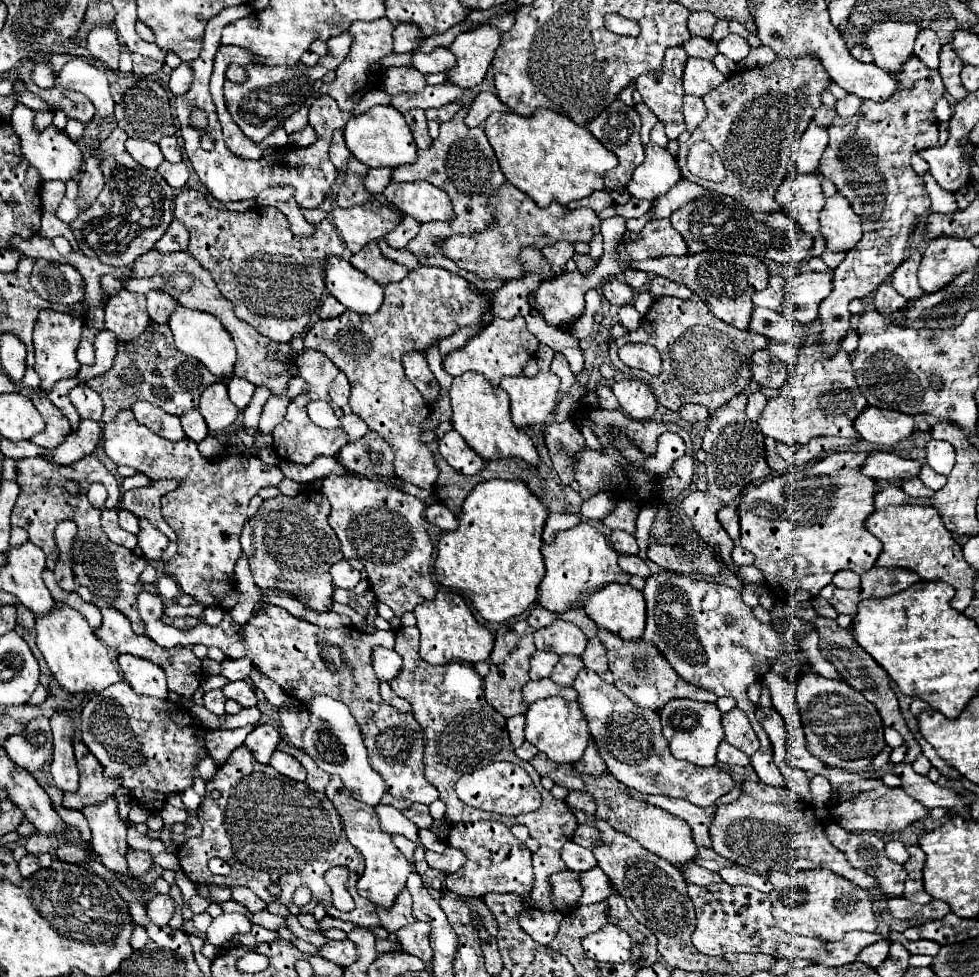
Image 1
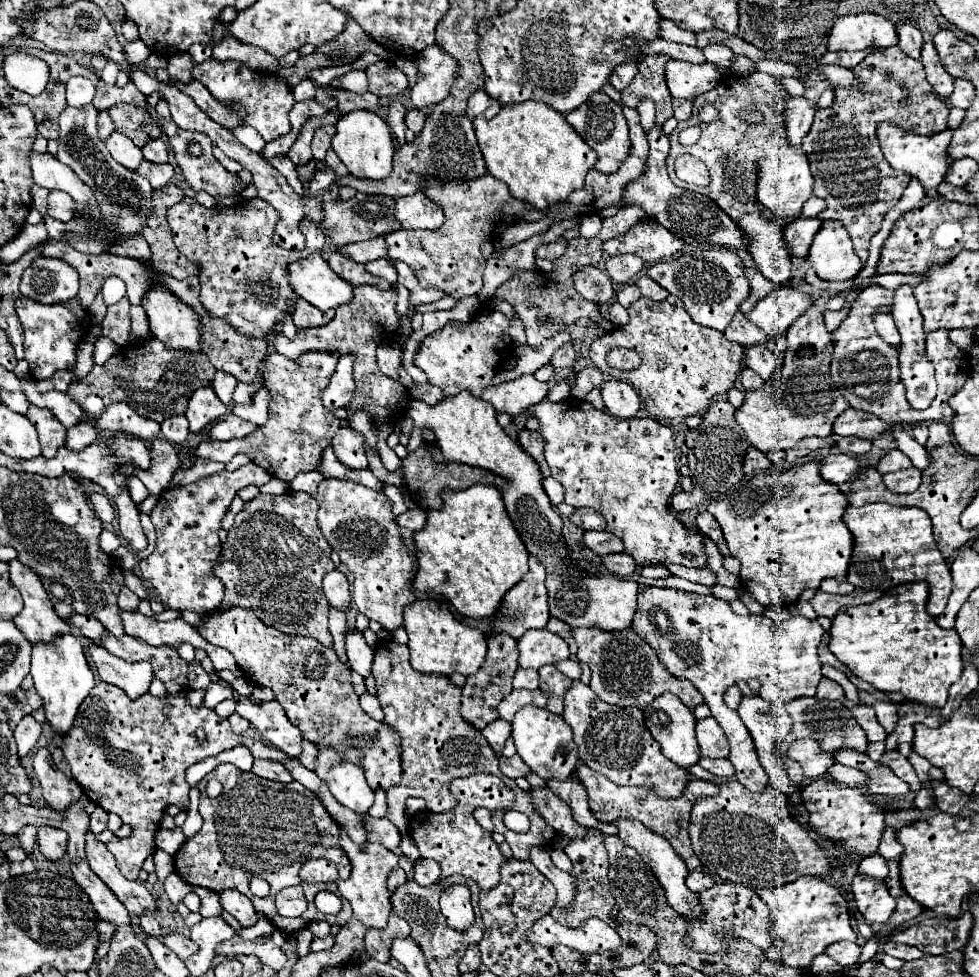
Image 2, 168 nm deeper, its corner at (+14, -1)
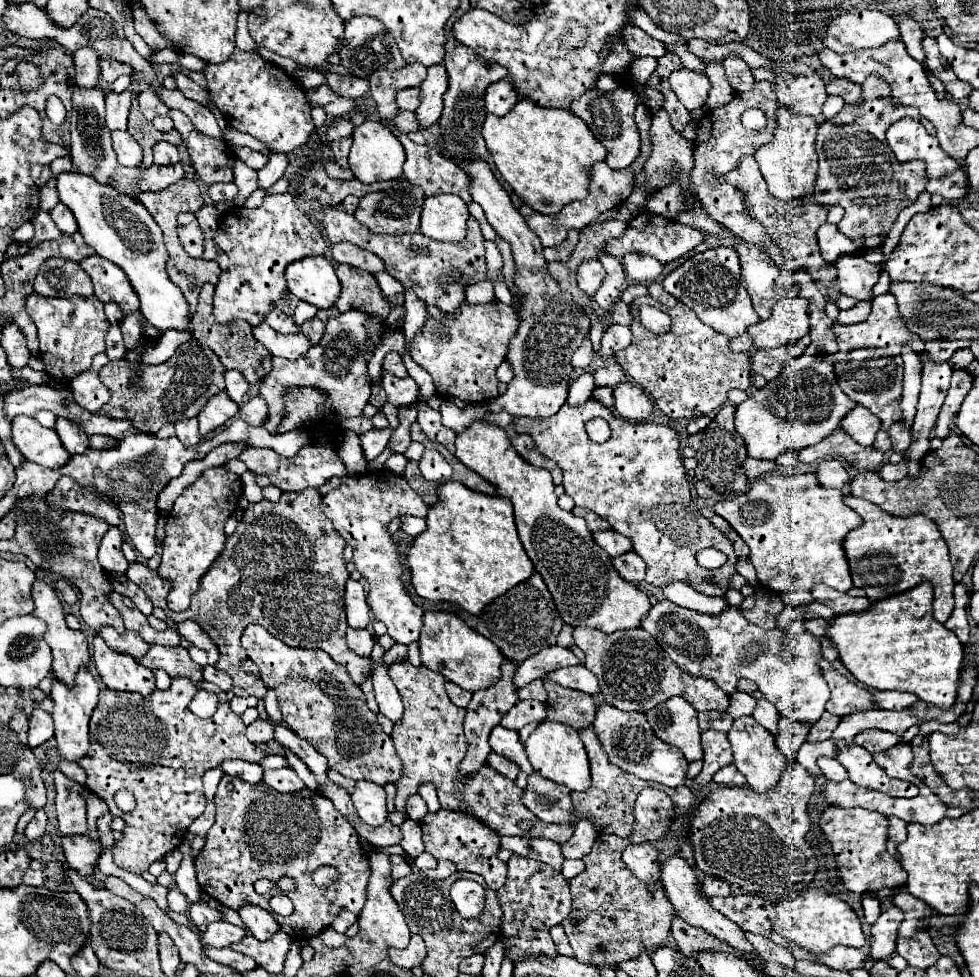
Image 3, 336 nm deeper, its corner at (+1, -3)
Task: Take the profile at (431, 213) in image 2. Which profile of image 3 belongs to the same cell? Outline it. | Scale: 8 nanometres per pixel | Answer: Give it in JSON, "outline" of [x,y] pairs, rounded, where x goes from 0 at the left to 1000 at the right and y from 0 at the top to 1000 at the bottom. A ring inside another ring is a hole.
{"outline":[[[441,200],[431,212],[429,238],[445,247],[468,249],[476,243],[478,222],[478,212],[468,200]]]}

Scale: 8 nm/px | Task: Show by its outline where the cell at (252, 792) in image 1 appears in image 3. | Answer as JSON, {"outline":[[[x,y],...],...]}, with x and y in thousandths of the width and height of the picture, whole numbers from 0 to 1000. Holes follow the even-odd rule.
{"outline":[[[229,793],[219,814],[219,824],[221,840],[212,851],[204,875],[198,879],[202,904],[217,920],[239,932],[249,926],[264,926],[278,934],[274,926],[276,918],[290,914],[282,904],[288,898],[296,898],[302,910],[292,912],[292,916],[300,922],[300,934],[296,939],[280,934],[280,941],[298,961],[323,959],[349,930],[362,937],[370,932],[378,898],[376,873],[366,863],[360,844],[337,824],[337,820],[333,820],[333,816],[313,806],[296,814],[284,812],[270,801],[255,803],[243,795]],[[233,801],[239,803],[237,810],[231,808]],[[331,885],[341,887],[345,900],[335,908],[323,908],[319,904],[319,894]],[[264,900],[274,900],[280,908],[272,916],[264,916],[259,912]]]}

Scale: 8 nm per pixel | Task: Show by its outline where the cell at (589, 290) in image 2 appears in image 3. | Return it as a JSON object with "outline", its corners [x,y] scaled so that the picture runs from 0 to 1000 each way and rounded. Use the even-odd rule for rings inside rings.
{"outline":[[[603,265],[603,267],[597,267],[594,273],[590,273],[590,294],[601,302],[601,304],[607,304],[607,300],[611,298],[611,294],[615,292],[617,288],[617,273],[611,265]]]}

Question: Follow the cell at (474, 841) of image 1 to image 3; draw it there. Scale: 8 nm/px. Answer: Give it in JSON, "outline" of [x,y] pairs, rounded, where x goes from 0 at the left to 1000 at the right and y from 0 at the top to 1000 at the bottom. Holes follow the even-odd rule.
{"outline":[[[447,830],[447,832],[435,832],[435,836],[429,840],[431,846],[431,859],[435,873],[443,875],[445,879],[458,879],[466,883],[468,892],[480,892],[494,898],[496,906],[505,912],[509,912],[517,902],[517,883],[513,883],[507,873],[511,869],[511,857],[507,851],[496,846],[492,840],[486,840],[482,836],[476,836],[468,830]]]}

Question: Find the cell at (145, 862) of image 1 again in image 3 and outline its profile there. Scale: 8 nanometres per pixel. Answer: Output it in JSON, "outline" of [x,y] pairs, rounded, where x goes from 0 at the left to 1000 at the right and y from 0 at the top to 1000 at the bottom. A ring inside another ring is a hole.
{"outline":[[[178,693],[174,705],[157,707],[157,711],[153,713],[145,713],[143,709],[112,707],[112,705],[102,707],[100,722],[92,736],[92,771],[82,779],[82,783],[90,793],[88,806],[104,820],[108,820],[114,834],[125,836],[129,840],[125,849],[125,859],[121,859],[114,869],[116,883],[129,892],[145,896],[147,892],[151,892],[151,887],[157,881],[168,879],[170,873],[184,867],[192,844],[206,834],[210,824],[206,793],[212,787],[219,787],[231,777],[249,777],[249,779],[264,781],[270,775],[272,771],[264,763],[251,756],[251,742],[241,730],[237,730],[229,707],[225,707],[221,701],[212,697],[206,697],[206,701],[198,701],[192,693]],[[202,705],[219,707],[225,715],[223,728],[215,736],[202,736],[192,726],[192,720],[196,718]],[[123,808],[131,808],[139,816],[139,828],[135,832],[125,832],[116,822],[116,812]]]}

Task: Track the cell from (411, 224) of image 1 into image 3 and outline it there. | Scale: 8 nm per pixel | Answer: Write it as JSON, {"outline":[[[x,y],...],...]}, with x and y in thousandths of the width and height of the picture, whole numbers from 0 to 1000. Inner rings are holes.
{"outline":[[[343,249],[337,253],[337,259],[343,269],[353,269],[358,273],[376,277],[380,281],[392,277],[392,267],[388,267],[388,263],[384,263],[382,259],[370,255],[362,249]]]}

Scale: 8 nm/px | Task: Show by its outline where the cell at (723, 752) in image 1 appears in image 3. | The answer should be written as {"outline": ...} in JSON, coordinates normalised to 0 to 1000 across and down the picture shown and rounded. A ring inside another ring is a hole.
{"outline":[[[742,783],[742,785],[737,785],[737,787],[729,793],[729,801],[733,801],[733,803],[744,803],[744,806],[760,803],[760,795],[758,795],[758,791],[754,791],[754,787],[752,787],[750,783]]]}

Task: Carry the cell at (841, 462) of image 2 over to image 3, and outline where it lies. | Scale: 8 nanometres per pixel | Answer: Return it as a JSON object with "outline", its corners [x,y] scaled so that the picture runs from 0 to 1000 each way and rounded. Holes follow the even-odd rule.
{"outline":[[[844,470],[840,474],[834,476],[831,484],[836,486],[836,494],[840,498],[854,498],[854,501],[860,501],[864,494],[866,494],[866,484],[862,480],[862,476],[854,470]]]}

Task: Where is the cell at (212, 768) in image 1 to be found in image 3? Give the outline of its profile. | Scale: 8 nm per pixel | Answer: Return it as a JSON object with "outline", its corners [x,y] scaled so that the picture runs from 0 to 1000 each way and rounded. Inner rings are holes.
{"outline":[[[229,779],[227,781],[229,791],[237,795],[245,795],[251,801],[266,801],[268,799],[268,785],[264,781],[253,781],[253,779]]]}

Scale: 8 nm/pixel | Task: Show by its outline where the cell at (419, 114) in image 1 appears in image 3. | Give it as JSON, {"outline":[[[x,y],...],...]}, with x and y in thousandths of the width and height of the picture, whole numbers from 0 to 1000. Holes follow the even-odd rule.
{"outline":[[[429,89],[411,91],[409,95],[404,95],[404,105],[409,107],[409,112],[415,112],[415,114],[427,112],[427,107],[429,107]]]}

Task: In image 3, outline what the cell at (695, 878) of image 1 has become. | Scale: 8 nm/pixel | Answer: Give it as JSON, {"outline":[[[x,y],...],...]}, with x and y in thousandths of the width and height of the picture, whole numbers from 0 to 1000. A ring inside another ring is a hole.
{"outline":[[[723,896],[723,898],[719,900],[717,908],[719,908],[719,914],[721,914],[721,916],[735,916],[735,918],[746,916],[746,906],[744,906],[742,902],[733,900],[733,898],[727,898],[727,896]]]}

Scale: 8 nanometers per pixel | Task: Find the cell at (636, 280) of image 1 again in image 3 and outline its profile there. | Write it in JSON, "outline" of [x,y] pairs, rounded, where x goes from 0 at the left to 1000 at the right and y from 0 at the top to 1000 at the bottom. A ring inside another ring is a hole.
{"outline":[[[641,259],[635,263],[635,271],[639,281],[650,288],[650,290],[664,290],[674,284],[678,271],[662,261],[652,261],[652,259]]]}

